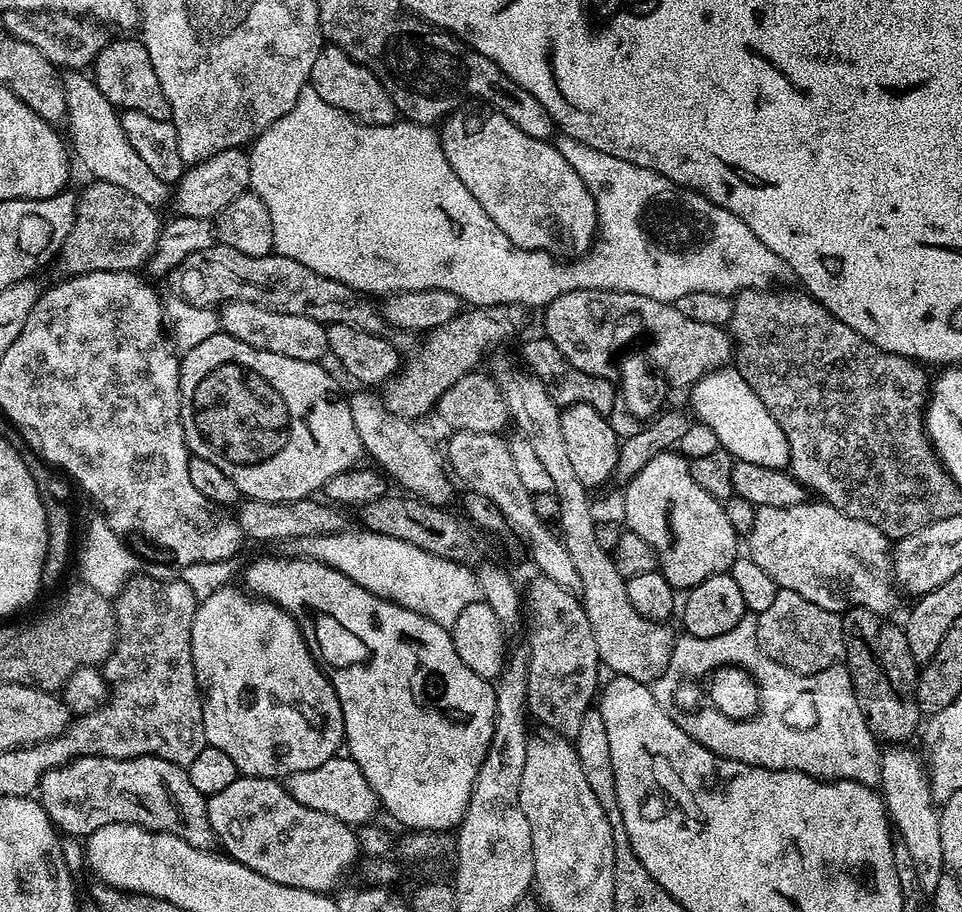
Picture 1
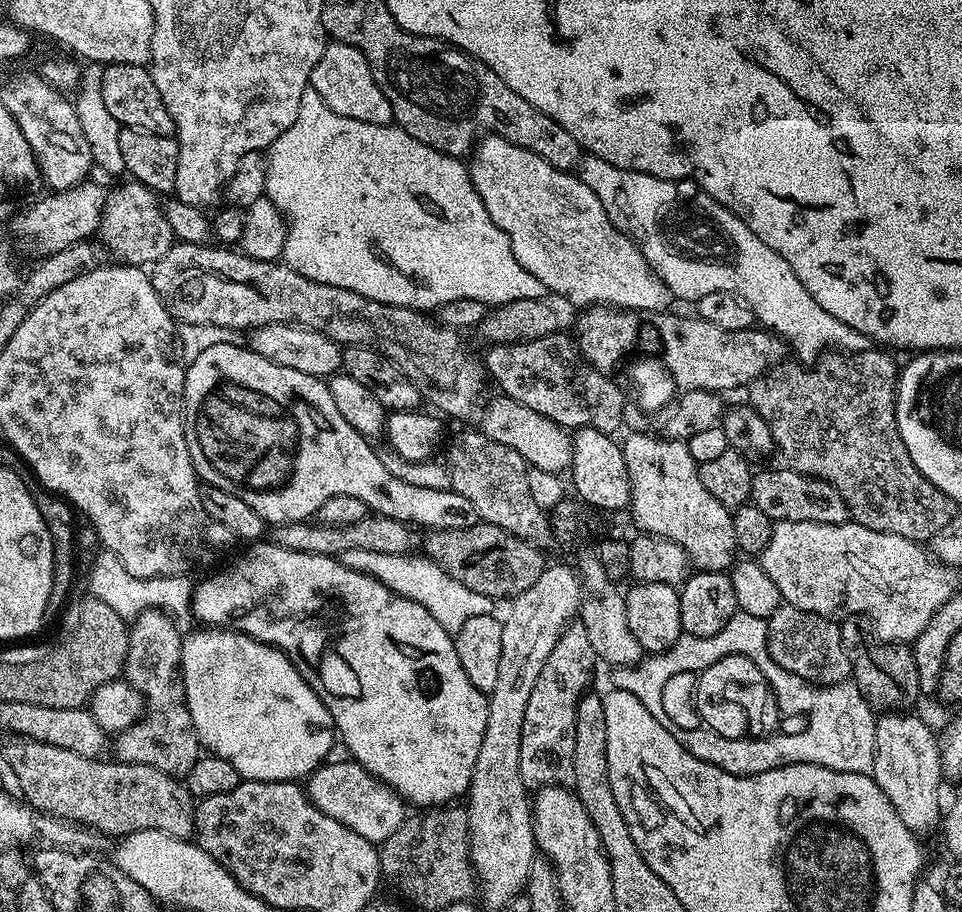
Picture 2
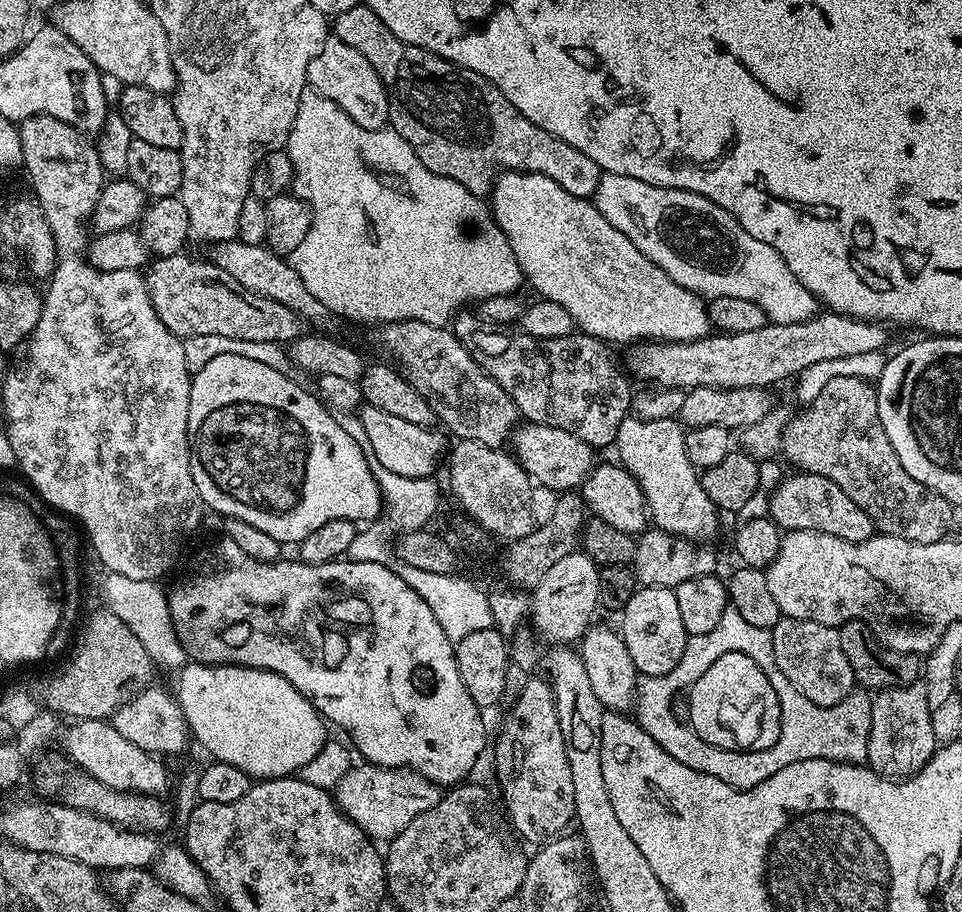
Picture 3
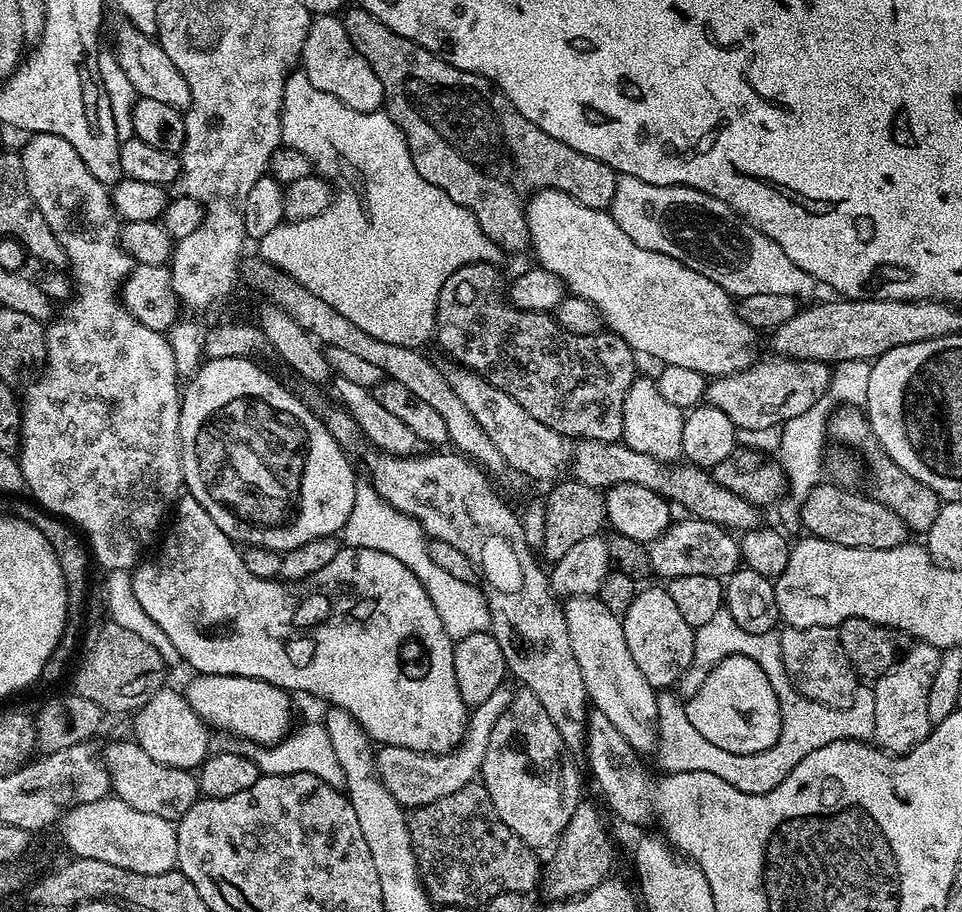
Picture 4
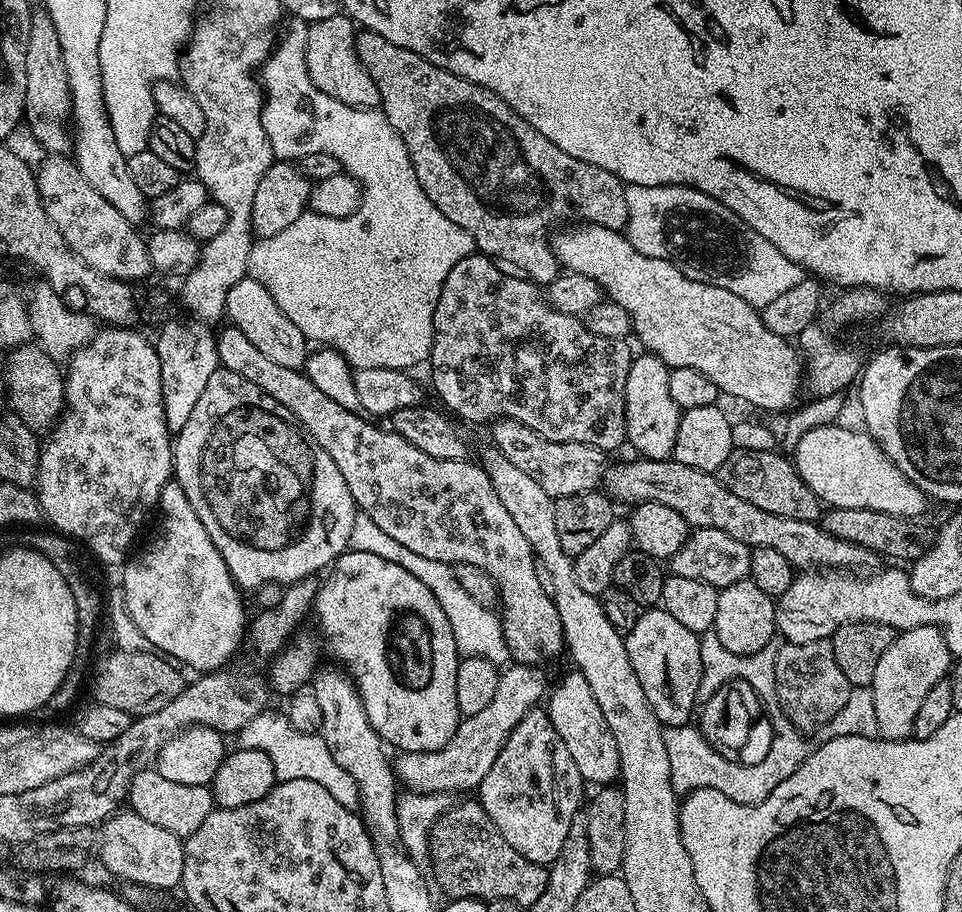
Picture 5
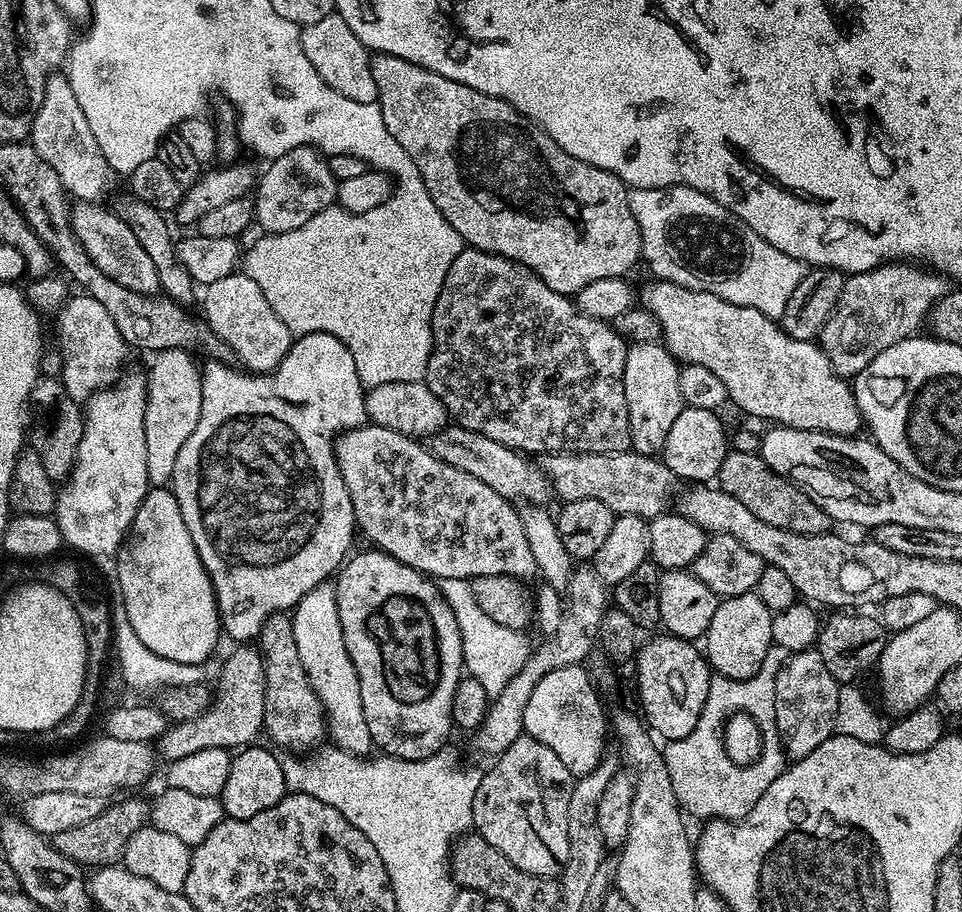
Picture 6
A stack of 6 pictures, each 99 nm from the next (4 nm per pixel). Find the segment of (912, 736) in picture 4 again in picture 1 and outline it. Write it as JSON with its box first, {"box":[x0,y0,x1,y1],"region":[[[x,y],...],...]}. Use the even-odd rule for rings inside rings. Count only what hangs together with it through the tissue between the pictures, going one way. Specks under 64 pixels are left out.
{"box":[879,746,946,894],"region":[[[888,746],[880,757],[879,791],[882,793],[888,819],[898,836],[906,842],[914,866],[917,867],[918,882],[924,894],[931,894],[938,886],[938,878],[945,875],[946,865],[942,854],[942,830],[937,801],[932,799],[928,770],[921,753],[912,746]]]}

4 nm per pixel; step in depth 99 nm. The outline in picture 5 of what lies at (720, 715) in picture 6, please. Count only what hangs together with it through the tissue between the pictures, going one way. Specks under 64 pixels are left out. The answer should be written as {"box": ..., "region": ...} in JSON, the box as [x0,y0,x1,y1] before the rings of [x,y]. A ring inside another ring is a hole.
{"box":[664,630,810,804],"region":[[[709,630],[700,636],[700,649],[702,650],[702,666],[704,667],[702,670],[702,682],[700,683],[701,689],[723,689],[729,682],[738,680],[745,680],[749,683],[759,696],[761,705],[765,709],[773,708],[772,716],[770,715],[772,745],[770,746],[769,753],[766,754],[766,758],[762,762],[757,765],[746,765],[732,758],[731,760],[727,760],[726,757],[728,756],[720,748],[713,747],[700,731],[699,727],[693,726],[691,723],[674,726],[673,728],[664,728],[666,754],[670,757],[670,778],[672,779],[672,785],[678,794],[687,794],[699,788],[713,788],[722,794],[726,794],[726,798],[734,798],[734,802],[738,802],[739,804],[757,804],[765,800],[775,788],[782,786],[782,782],[786,782],[786,778],[790,778],[790,774],[794,774],[794,770],[798,770],[798,766],[802,766],[802,762],[808,757],[810,751],[810,744],[804,741],[805,733],[797,725],[793,724],[788,719],[787,714],[779,708],[778,690],[774,682],[776,648],[769,646],[761,652],[754,653],[752,656],[739,656],[730,650],[726,650],[726,646],[722,646],[722,642],[717,638],[715,631]]]}

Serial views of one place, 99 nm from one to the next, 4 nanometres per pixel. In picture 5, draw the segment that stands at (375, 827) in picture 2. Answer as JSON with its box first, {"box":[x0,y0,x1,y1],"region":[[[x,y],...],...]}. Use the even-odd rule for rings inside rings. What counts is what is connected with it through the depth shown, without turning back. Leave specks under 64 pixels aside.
{"box":[393,663,546,796],"region":[[[513,663],[507,665],[500,673],[498,685],[497,685],[497,692],[494,693],[494,699],[485,707],[483,710],[478,710],[477,714],[465,716],[461,719],[459,726],[457,726],[455,730],[455,734],[451,736],[450,742],[446,744],[440,751],[424,751],[424,752],[400,752],[395,760],[393,761],[393,772],[396,774],[397,781],[407,790],[411,792],[417,792],[420,795],[439,795],[444,796],[446,792],[464,792],[460,794],[466,794],[468,790],[475,791],[479,784],[482,782],[482,779],[489,773],[490,768],[494,764],[496,758],[498,758],[498,754],[501,753],[502,746],[505,745],[506,738],[509,737],[510,733],[514,726],[518,724],[525,717],[532,707],[535,707],[545,695],[546,687],[544,688],[544,682],[546,680],[544,674],[544,670],[537,665],[529,665],[529,664],[518,664]]]}

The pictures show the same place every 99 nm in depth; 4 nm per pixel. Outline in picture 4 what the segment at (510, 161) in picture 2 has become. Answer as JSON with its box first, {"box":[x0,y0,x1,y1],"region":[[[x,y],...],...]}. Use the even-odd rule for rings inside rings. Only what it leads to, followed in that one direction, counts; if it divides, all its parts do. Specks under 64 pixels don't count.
{"box":[526,188,757,378],"region":[[[542,188],[533,192],[528,197],[526,215],[528,217],[530,252],[536,255],[535,263],[541,268],[550,270],[550,274],[556,274],[558,278],[562,278],[565,289],[571,295],[581,296],[586,302],[592,302],[594,306],[598,306],[607,331],[621,336],[632,347],[633,352],[641,357],[653,356],[654,359],[660,360],[661,365],[673,364],[674,366],[686,366],[690,370],[698,370],[705,378],[730,376],[735,372],[745,372],[748,368],[753,367],[752,351],[756,348],[757,333],[750,326],[746,326],[746,322],[742,322],[742,318],[738,318],[736,300],[726,290],[722,290],[722,286],[718,286],[718,282],[710,282],[710,278],[706,278],[706,274],[698,274],[698,270],[690,270],[690,266],[686,266],[666,254],[658,254],[654,250],[646,250],[642,246],[638,246],[638,242],[631,240],[626,234],[626,230],[622,230],[622,226],[618,226],[618,222],[614,222],[611,211],[582,206],[582,202],[570,198],[570,194],[565,192],[559,192],[553,188]]]}

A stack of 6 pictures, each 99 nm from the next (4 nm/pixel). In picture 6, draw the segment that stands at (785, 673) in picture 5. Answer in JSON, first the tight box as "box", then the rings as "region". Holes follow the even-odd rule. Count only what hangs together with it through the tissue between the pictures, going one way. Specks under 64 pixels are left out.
{"box":[776,651,841,761],"region":[[[819,651],[794,652],[787,659],[776,669],[776,725],[785,753],[797,761],[833,736],[841,685],[826,670]]]}

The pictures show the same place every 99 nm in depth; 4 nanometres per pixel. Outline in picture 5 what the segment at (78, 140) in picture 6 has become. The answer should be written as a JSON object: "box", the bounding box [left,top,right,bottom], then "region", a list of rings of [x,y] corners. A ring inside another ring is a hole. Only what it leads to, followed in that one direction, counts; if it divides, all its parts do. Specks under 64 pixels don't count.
{"box":[23,11,73,154],"region":[[[33,11],[30,22],[30,42],[26,44],[26,102],[24,103],[23,123],[26,128],[28,124],[33,138],[45,148],[45,153],[68,154],[73,151],[73,135],[69,128],[71,115],[72,95],[68,89],[66,68],[62,62],[62,46],[58,46],[58,30],[54,30],[54,22],[48,12]]]}

